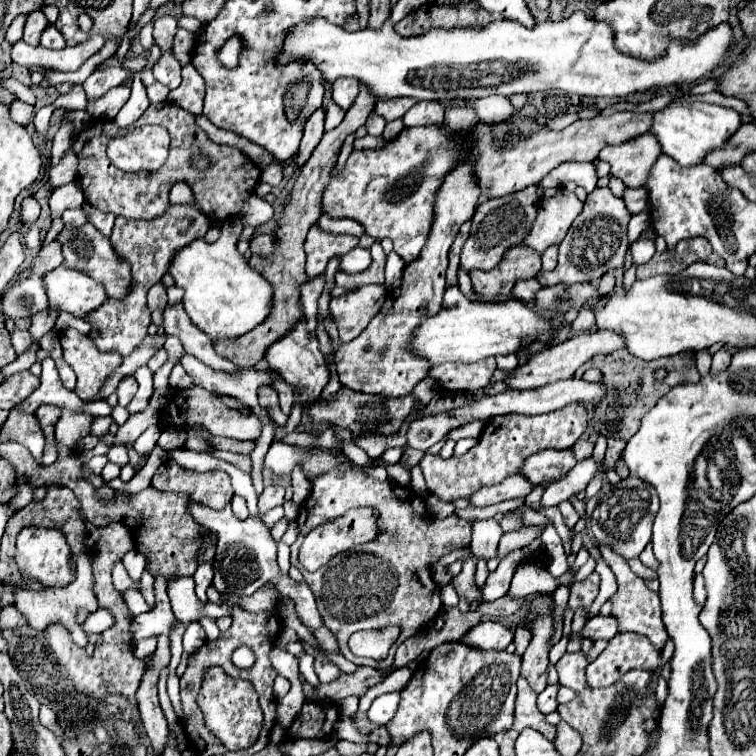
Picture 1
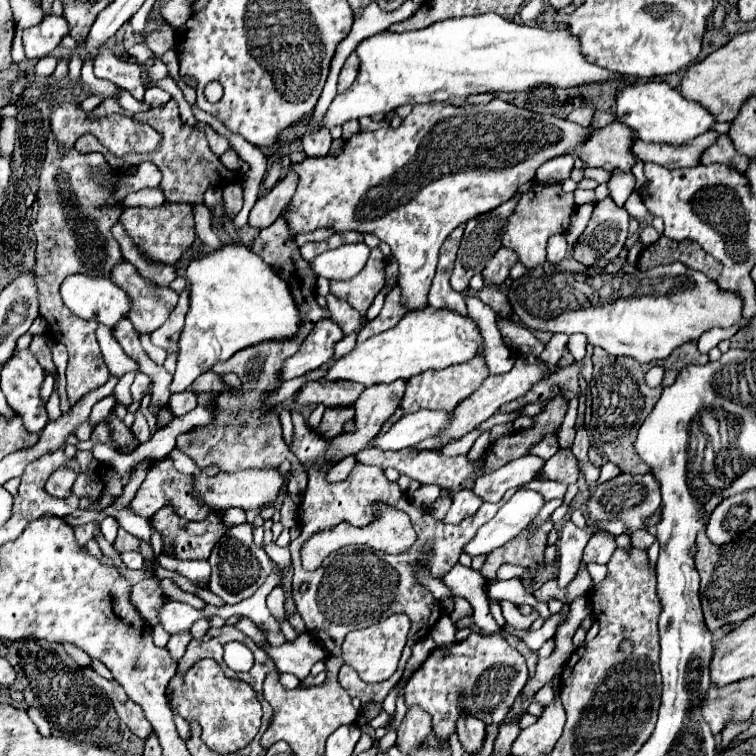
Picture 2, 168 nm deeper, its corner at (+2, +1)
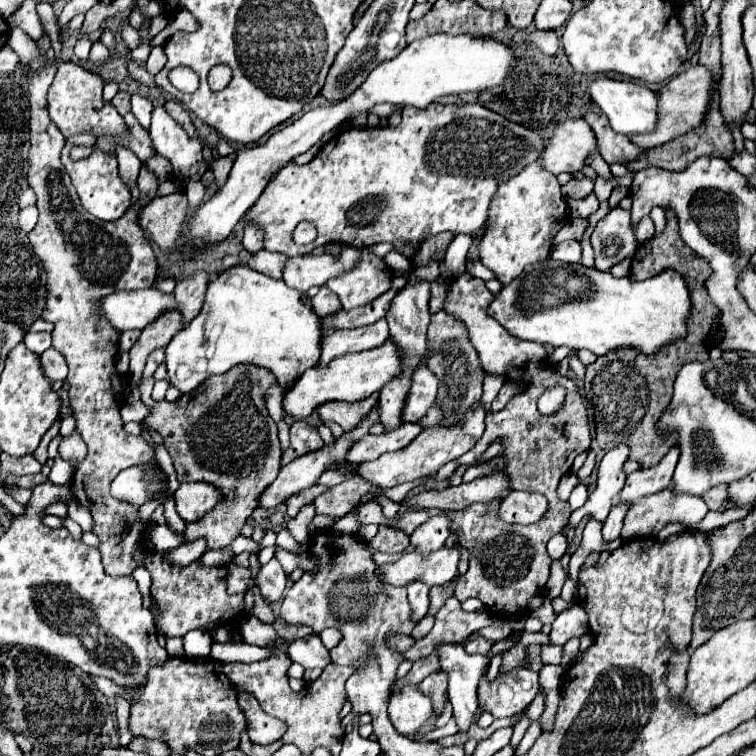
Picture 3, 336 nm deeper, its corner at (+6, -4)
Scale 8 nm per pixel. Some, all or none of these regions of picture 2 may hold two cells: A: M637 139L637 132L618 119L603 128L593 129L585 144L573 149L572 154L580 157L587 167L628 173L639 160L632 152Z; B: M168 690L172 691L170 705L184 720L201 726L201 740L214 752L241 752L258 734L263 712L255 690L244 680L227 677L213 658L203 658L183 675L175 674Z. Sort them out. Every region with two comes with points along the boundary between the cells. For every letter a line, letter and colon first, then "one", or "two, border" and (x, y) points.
A: one
B: one

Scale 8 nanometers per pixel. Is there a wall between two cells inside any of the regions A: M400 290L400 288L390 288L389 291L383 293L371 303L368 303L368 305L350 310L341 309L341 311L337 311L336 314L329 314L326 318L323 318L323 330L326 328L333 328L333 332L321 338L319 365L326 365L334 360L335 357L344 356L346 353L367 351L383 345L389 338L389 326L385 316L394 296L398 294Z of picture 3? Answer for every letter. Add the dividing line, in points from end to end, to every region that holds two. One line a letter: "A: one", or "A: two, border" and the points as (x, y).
A: two, border (384, 317), (367, 325), (354, 328), (336, 328), (333, 330)

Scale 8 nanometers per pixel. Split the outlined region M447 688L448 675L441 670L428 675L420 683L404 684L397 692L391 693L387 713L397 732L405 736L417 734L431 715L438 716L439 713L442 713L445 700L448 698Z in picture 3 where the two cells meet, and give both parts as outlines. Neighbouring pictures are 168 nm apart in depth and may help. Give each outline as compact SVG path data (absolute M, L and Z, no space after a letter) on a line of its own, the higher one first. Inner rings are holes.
M442 670L437 671L436 673L432 673L432 675L428 675L420 683L417 683L417 686L419 691L424 693L424 696L432 700L433 714L438 716L439 713L442 713L445 700L448 698L448 675Z
M404 684L397 692L391 693L387 709L392 725L405 736L417 734L425 721L433 715L433 711L432 700L419 691L417 684Z

